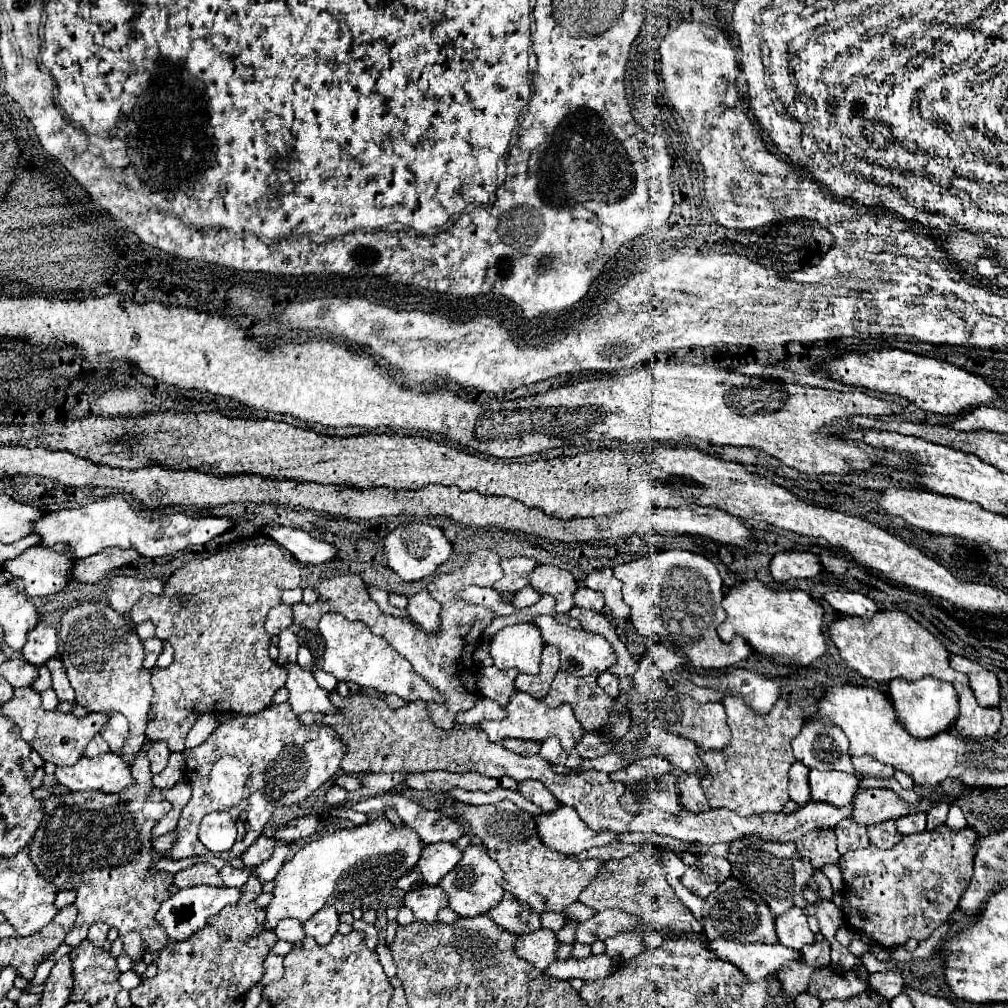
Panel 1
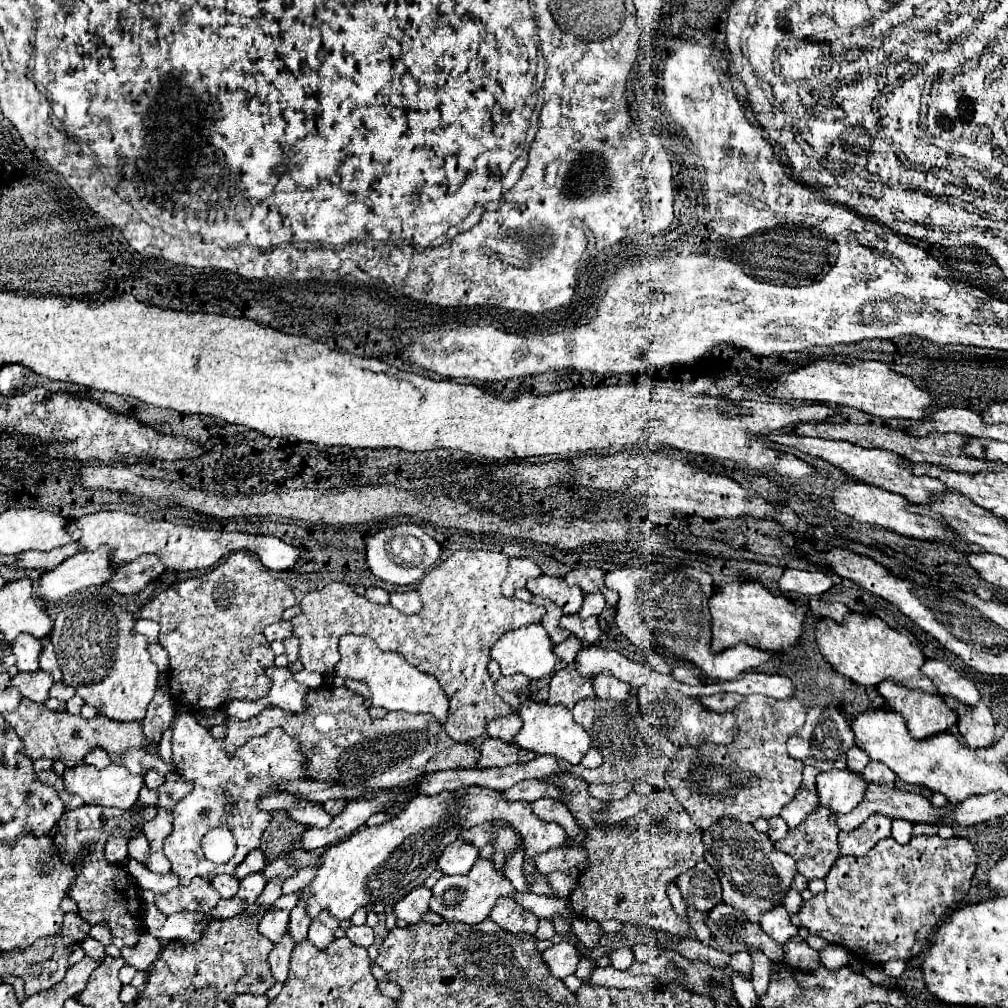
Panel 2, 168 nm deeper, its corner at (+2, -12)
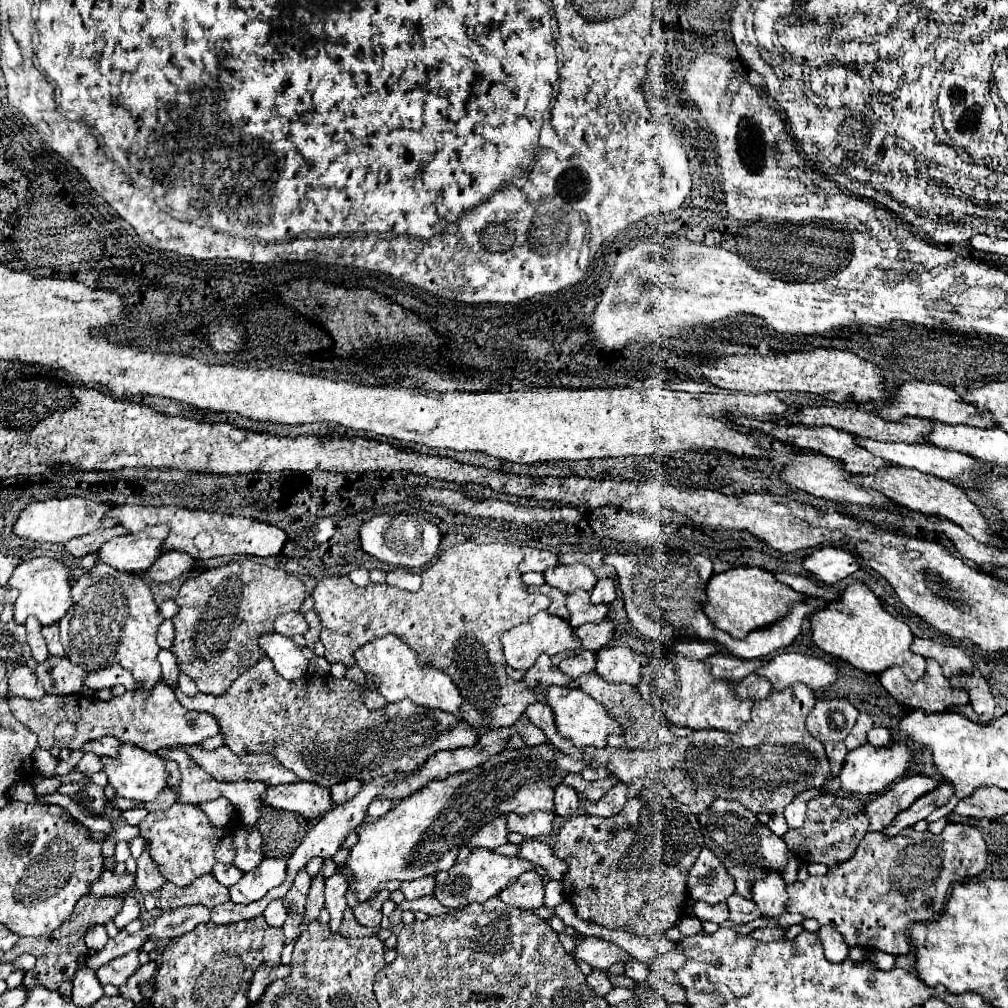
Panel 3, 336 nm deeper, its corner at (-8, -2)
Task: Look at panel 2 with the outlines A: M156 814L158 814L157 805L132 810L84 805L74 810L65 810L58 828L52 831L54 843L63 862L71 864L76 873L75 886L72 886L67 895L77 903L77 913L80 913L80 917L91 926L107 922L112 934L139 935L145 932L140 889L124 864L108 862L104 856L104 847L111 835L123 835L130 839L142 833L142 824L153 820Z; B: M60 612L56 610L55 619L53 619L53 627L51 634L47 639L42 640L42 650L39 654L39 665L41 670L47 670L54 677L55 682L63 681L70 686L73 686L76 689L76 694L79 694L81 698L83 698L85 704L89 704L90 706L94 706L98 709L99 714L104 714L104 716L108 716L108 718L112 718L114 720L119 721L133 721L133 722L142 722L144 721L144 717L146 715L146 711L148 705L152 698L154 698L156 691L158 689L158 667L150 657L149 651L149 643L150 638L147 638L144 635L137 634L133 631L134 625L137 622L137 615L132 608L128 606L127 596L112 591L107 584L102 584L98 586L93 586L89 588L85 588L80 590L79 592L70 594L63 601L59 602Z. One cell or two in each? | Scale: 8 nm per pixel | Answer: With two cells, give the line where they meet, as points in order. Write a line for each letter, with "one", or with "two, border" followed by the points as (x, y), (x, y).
A: one
B: two, border (48, 638), (55, 653), (62, 680)

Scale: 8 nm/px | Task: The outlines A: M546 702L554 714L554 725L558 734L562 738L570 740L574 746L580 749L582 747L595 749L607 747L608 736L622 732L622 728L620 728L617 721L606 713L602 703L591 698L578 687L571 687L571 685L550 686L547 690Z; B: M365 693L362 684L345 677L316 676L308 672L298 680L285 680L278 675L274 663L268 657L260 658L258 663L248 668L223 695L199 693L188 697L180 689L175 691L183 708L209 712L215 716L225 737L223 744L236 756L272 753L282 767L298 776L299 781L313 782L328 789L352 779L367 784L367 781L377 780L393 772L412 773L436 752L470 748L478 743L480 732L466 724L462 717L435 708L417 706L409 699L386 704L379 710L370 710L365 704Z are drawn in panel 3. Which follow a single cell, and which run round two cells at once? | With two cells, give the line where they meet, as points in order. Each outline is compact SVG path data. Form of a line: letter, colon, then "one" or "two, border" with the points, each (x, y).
A: one
B: one

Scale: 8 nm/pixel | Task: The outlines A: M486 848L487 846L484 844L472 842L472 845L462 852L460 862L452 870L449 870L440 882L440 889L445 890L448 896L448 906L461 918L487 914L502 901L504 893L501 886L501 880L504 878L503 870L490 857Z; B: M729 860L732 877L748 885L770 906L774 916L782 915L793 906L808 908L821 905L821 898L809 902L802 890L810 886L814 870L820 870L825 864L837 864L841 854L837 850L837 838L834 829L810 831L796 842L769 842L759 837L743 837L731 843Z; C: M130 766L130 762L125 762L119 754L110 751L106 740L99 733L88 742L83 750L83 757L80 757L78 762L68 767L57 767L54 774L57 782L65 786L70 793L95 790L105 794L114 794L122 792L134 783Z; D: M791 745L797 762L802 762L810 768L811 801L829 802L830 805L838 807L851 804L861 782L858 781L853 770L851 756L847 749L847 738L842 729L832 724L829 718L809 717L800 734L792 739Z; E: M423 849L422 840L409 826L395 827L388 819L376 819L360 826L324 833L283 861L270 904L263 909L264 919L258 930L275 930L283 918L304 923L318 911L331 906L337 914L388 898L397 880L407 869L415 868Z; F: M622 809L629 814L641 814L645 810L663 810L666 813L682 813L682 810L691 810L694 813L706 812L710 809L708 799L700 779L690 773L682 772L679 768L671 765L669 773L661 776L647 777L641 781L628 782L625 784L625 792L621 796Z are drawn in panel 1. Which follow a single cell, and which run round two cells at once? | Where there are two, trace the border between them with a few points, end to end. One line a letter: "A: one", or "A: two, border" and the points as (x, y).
A: one
B: two, border (793, 842), (795, 850), (815, 868)
C: two, border (110, 751), (94, 757), (83, 757)
D: two, border (810, 769), (836, 769), (854, 774)
E: one
F: two, border (669, 773), (676, 779), (680, 803), (685, 808)

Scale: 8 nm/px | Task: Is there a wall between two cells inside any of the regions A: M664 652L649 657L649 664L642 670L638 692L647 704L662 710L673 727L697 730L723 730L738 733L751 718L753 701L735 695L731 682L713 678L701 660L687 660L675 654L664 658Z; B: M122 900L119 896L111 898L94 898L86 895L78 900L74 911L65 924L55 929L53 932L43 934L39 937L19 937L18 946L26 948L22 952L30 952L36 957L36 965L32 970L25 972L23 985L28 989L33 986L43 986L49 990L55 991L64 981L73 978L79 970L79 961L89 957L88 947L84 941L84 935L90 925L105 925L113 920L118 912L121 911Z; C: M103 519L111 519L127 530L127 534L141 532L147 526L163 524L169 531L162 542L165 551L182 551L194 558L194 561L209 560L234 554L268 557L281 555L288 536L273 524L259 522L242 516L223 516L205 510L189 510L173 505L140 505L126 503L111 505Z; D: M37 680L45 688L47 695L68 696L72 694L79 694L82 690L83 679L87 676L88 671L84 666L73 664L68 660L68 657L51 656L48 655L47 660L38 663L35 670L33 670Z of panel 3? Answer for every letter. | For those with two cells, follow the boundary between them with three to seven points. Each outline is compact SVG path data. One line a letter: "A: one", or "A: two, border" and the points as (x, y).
A: one
B: one
C: one
D: one

